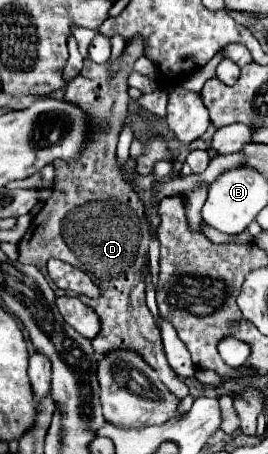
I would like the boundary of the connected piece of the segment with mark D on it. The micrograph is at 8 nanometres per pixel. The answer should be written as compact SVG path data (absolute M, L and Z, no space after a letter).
M142 39L128 45L122 53L122 67L114 77L110 77L110 73L108 73L108 63L98 65L92 59L86 59L80 75L74 77L66 85L64 101L70 101L70 103L78 105L86 113L86 117L90 121L90 141L86 141L86 149L82 149L82 155L78 159L74 159L74 161L54 161L56 185L54 185L52 197L44 203L40 213L32 217L30 229L26 231L22 241L18 243L18 253L20 253L18 261L36 265L38 269L46 269L46 261L54 257L54 259L66 261L66 263L82 269L94 281L94 285L98 285L98 289L100 289L100 295L96 299L84 299L84 303L90 305L100 315L100 321L102 321L102 329L100 329L98 337L92 341L94 351L100 357L104 357L106 353L110 353L114 349L134 349L134 353L138 353L158 373L160 381L178 399L184 399L188 395L188 385L168 365L166 355L164 355L164 347L162 347L162 339L160 339L160 329L156 327L154 315L150 313L150 309L146 305L148 223L146 223L146 215L144 215L144 205L142 205L138 193L132 191L132 187L126 183L126 179L122 175L122 169L116 161L118 133L120 133L120 129L122 129L122 125L126 123L126 117L128 117L128 109L126 109L126 105L128 105L128 85L126 85L126 79L132 73L134 61L138 57L142 57L142 53L144 53Z

